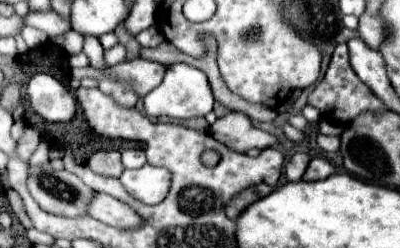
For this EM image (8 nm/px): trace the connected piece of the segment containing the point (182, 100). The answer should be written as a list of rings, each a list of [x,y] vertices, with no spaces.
[[[184,63],[170,65],[164,75],[164,81],[144,97],[144,109],[146,109],[146,115],[150,117],[162,117],[162,115],[172,119],[204,117],[206,113],[212,111],[212,105],[214,105],[214,97],[206,75],[200,69]]]

